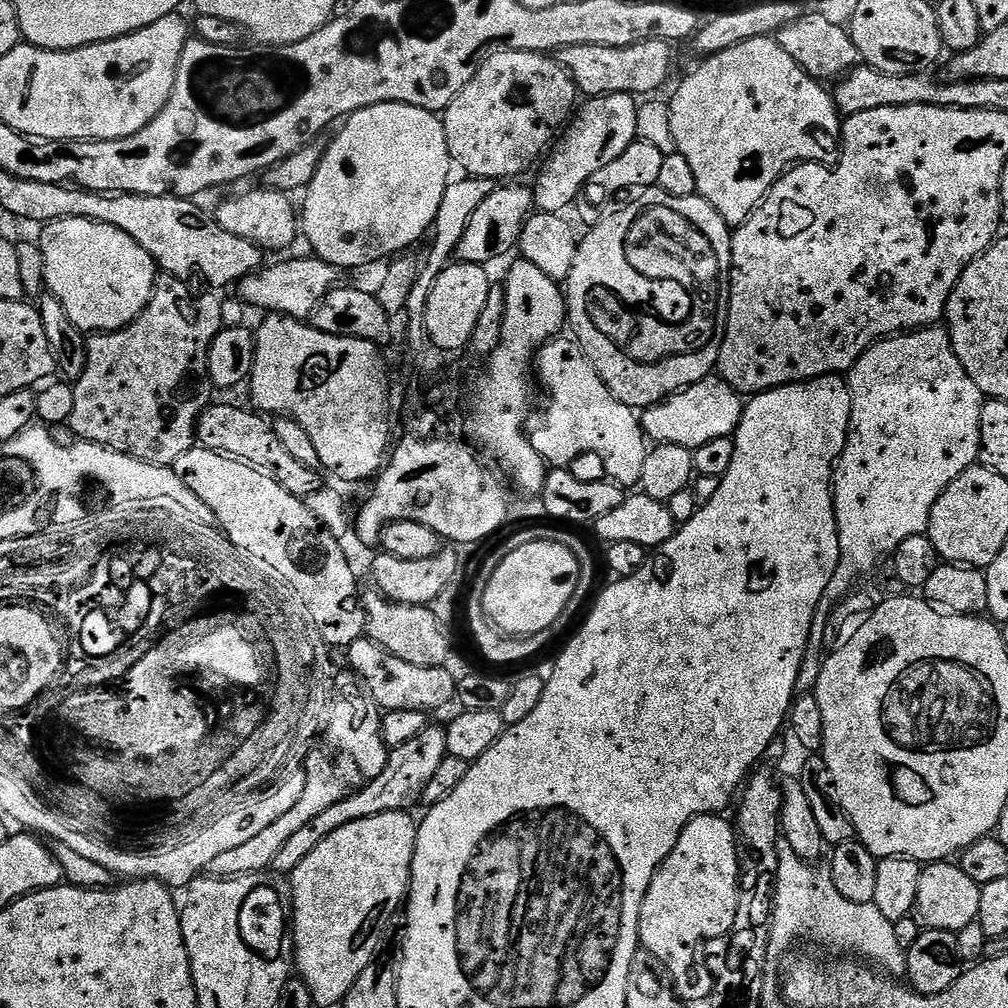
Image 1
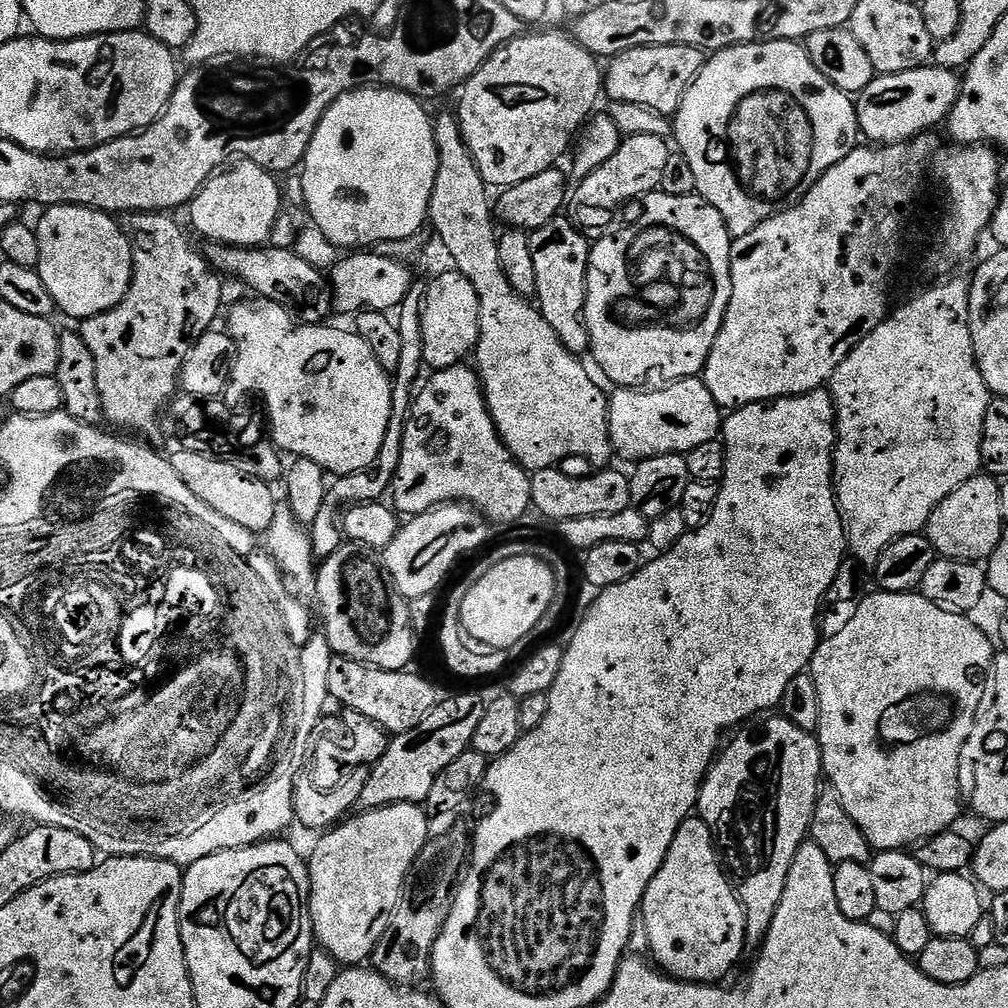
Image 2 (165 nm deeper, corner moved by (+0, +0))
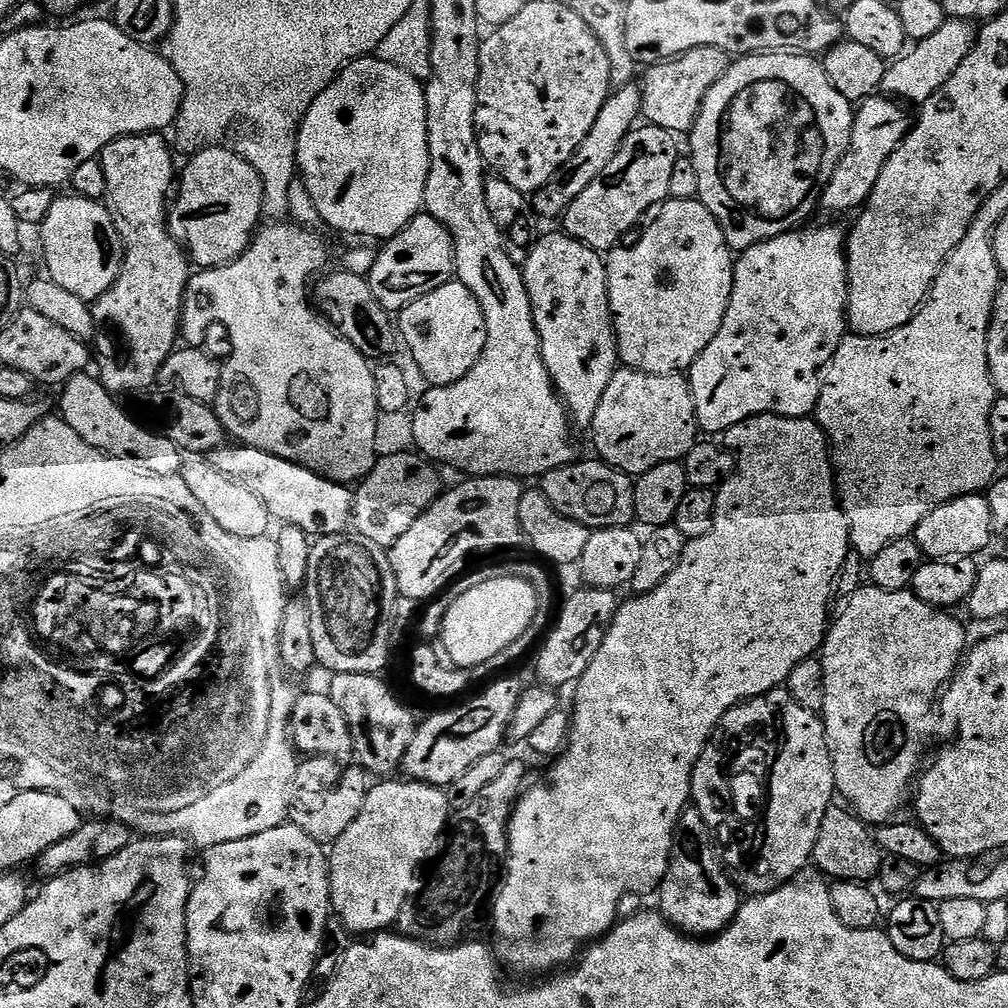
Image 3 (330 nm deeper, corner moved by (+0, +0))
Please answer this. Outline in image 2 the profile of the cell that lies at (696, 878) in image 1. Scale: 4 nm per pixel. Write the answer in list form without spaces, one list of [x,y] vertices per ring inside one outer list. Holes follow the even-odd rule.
[[[689,818],[686,822],[682,822],[682,826],[678,826],[678,834],[674,834],[674,842],[670,846],[670,850],[658,870],[658,874],[654,874],[650,886],[646,886],[646,894],[644,895],[644,903],[642,905],[642,915],[646,920],[647,933],[649,934],[649,953],[655,967],[663,972],[665,976],[670,976],[674,980],[685,980],[688,984],[716,984],[723,981],[720,979],[739,962],[740,955],[746,952],[746,918],[744,917],[744,907],[740,905],[737,889],[733,885],[732,888],[728,885],[724,872],[726,873],[726,868],[722,863],[721,853],[718,851],[716,837],[708,829],[708,823],[699,818]]]

